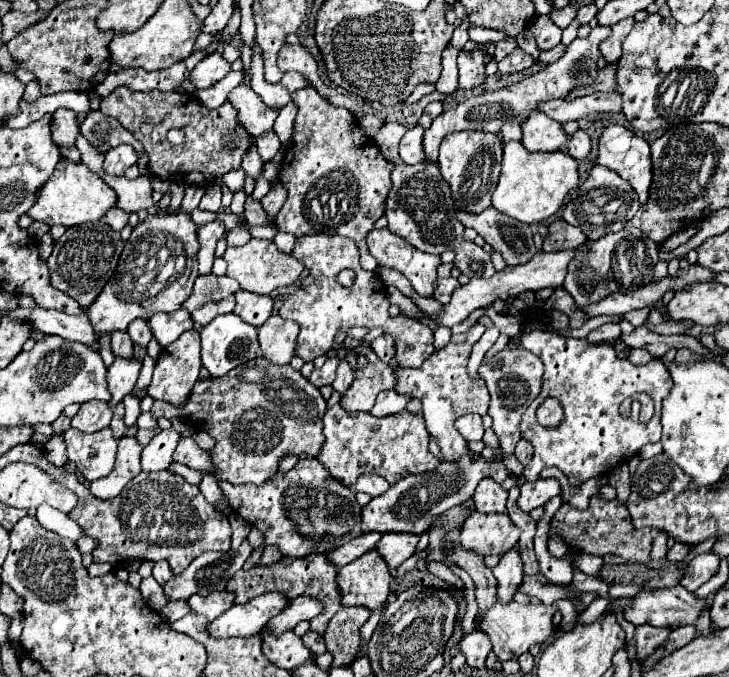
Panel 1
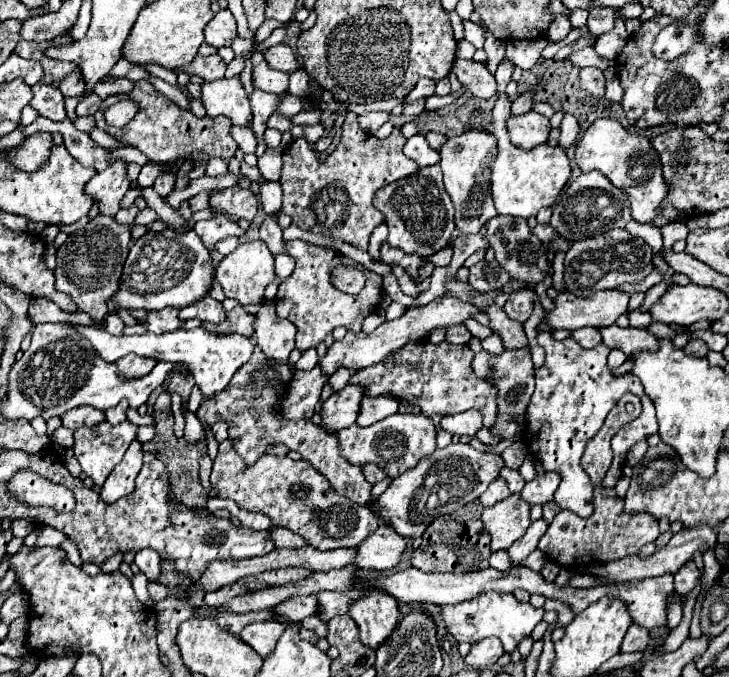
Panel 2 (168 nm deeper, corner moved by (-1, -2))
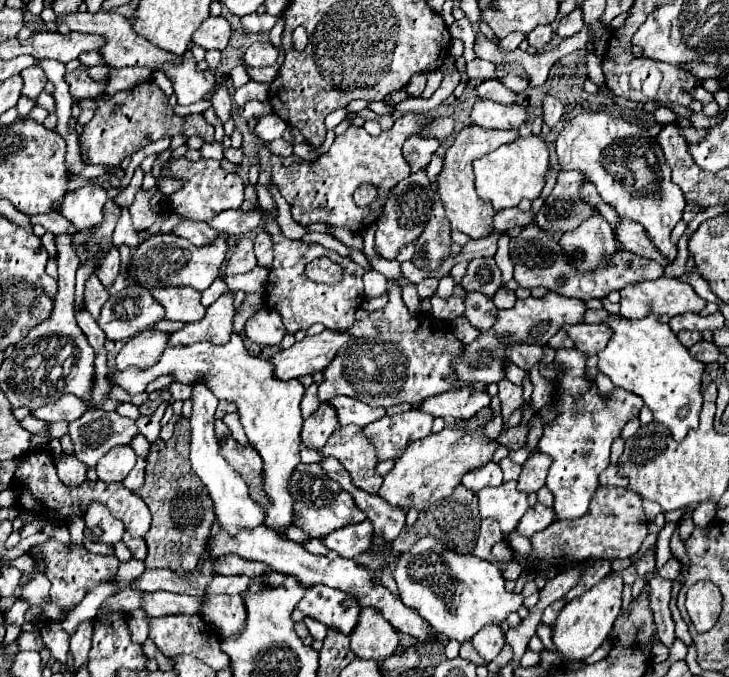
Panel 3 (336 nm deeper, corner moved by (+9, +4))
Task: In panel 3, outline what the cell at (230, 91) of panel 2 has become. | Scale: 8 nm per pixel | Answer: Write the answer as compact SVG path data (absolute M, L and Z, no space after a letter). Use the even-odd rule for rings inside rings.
M186 51L180 65L164 65L162 71L172 79L180 105L206 101L210 95L214 95L218 85L212 71L196 71L196 61L190 51Z

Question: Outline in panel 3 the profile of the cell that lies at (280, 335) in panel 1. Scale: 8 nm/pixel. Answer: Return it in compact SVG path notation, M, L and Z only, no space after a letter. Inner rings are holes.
M260 309L246 321L246 335L258 345L280 345L286 329L282 317L274 309Z

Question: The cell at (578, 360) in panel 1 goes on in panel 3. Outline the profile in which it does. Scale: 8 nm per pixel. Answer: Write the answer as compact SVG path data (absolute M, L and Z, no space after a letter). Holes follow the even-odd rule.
M576 347L556 349L554 363L558 365L558 373L552 379L558 387L558 393L554 393L556 417L544 427L544 435L538 441L538 451L552 457L546 487L554 495L556 519L572 521L588 511L592 495L600 487L598 475L610 465L610 445L614 443L614 439L620 437L624 425L640 415L640 409L644 405L638 395L626 393L618 387L608 397L602 397L596 391L592 379L588 379L586 375L586 359L588 355Z

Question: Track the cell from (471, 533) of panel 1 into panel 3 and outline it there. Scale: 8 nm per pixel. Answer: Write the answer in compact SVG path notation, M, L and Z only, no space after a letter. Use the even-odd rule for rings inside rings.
M516 481L502 483L500 487L488 487L478 491L478 507L482 519L494 519L500 523L504 537L512 533L522 515L528 511L526 493L516 489Z

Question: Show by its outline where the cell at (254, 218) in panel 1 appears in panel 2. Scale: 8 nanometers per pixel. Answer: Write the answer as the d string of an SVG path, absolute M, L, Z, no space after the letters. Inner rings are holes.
M236 185L236 187L224 189L224 191L210 191L208 207L222 215L228 213L238 219L244 217L244 219L252 221L256 215L256 209L258 209L258 201L250 189L240 189Z

